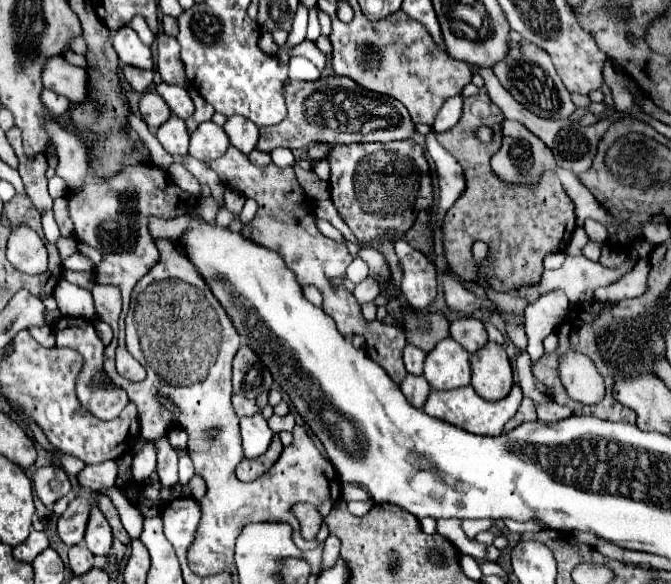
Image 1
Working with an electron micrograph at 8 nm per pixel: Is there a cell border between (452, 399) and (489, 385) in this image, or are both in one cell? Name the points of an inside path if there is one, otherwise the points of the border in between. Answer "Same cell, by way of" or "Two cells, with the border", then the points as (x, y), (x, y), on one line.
Two cells, with the border (471, 385), (481, 398), (489, 402), (498, 402), (507, 398), (514, 384)

